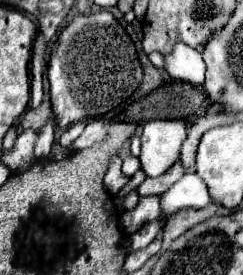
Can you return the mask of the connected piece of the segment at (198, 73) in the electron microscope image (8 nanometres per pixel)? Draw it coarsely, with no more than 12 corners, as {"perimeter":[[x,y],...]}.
{"perimeter":[[174,44],[164,70],[178,82],[204,84],[204,60],[196,48]]}

